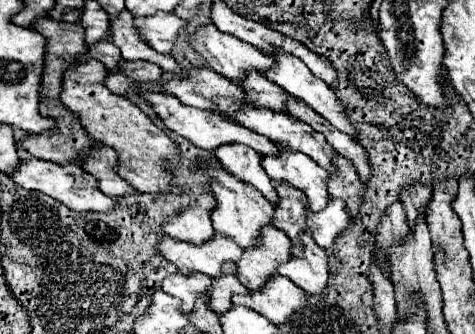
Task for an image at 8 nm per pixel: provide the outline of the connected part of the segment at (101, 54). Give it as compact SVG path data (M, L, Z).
M104 39L104 41L94 43L92 47L88 47L86 57L80 55L78 59L80 59L80 61L84 61L84 59L98 59L100 63L104 63L104 67L106 67L108 71L116 71L116 69L118 69L118 61L122 59L122 55L120 55L120 51L114 47L114 43L110 43L108 39Z

